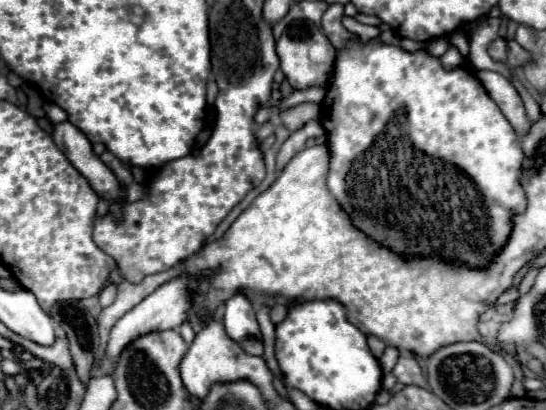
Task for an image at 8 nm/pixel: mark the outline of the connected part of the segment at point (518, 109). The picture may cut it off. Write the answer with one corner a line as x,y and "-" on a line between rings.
477,71
475,77
481,81
489,97
497,103
505,119
513,125
513,129
523,135
529,129
529,119
525,115
525,107
515,91
515,87
509,83
509,79
495,71

